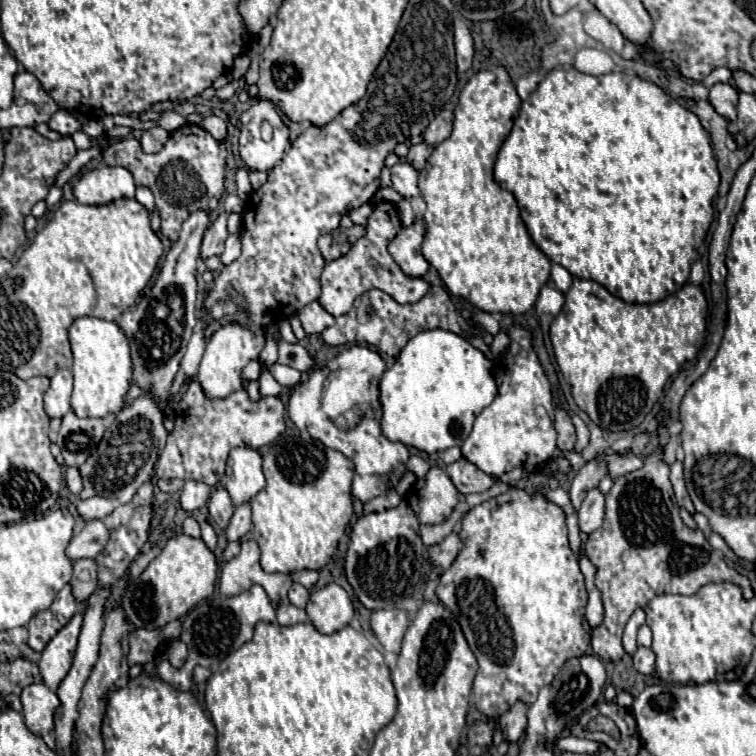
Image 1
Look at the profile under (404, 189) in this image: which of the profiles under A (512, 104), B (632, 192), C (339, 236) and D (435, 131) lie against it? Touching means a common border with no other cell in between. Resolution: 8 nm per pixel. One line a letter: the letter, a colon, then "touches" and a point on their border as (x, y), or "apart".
A: touches (417, 184)
B: apart
C: apart
D: apart

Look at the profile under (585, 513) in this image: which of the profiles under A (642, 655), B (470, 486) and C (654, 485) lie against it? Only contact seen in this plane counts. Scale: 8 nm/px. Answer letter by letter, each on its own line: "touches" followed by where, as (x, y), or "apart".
A: apart
B: apart
C: touches (603, 517)

